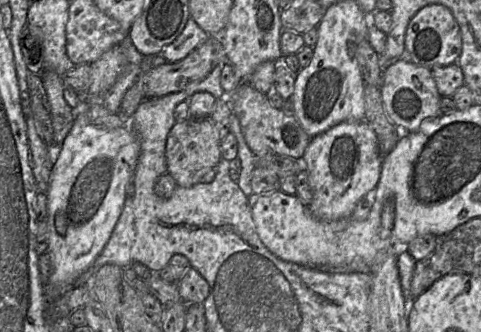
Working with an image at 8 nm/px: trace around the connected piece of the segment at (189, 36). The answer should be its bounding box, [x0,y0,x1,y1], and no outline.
[160,17,210,63]

